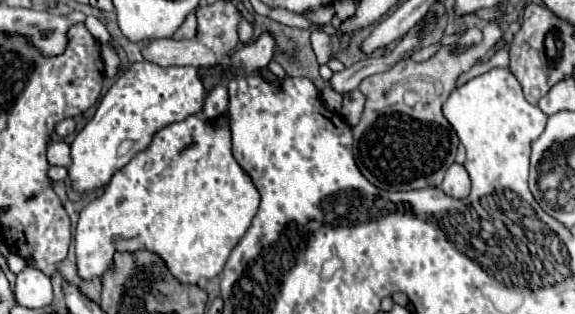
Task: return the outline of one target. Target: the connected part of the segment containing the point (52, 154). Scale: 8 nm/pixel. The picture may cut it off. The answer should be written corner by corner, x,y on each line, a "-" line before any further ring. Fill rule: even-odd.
52,140
48,144
48,162
54,166
70,166
70,146
62,140

